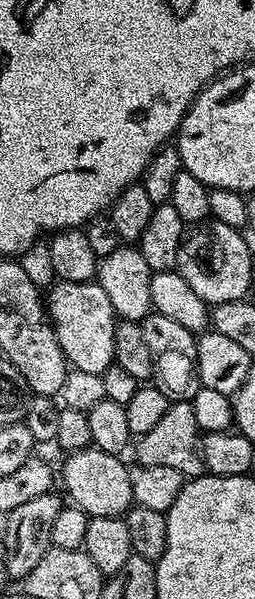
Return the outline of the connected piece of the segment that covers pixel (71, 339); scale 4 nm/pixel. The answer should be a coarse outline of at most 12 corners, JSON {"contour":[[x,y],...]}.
{"contour":[[96,281],[54,282],[53,332],[70,368],[114,366],[118,318]]}

